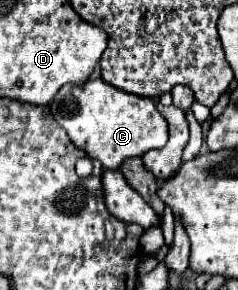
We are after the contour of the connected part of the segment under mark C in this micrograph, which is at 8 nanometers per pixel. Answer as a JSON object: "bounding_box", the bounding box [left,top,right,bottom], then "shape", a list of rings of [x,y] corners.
{"bounding_box":[49,79,167,169],"shape":[[[89,79],[83,85],[63,85],[49,107],[57,123],[69,133],[71,141],[105,169],[117,169],[125,159],[141,157],[167,143],[167,121],[157,111],[153,99],[125,93],[103,79]]]}

